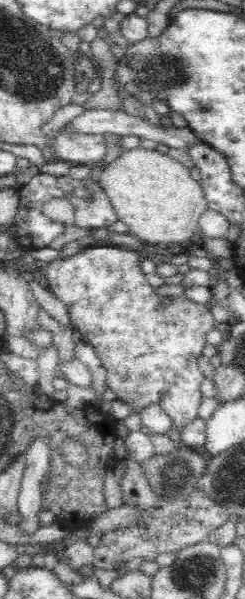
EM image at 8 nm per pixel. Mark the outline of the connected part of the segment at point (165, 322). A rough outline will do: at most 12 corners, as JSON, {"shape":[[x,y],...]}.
{"shape":[[107,244],[44,265],[107,387],[180,430],[215,321],[163,301],[147,255]]}

